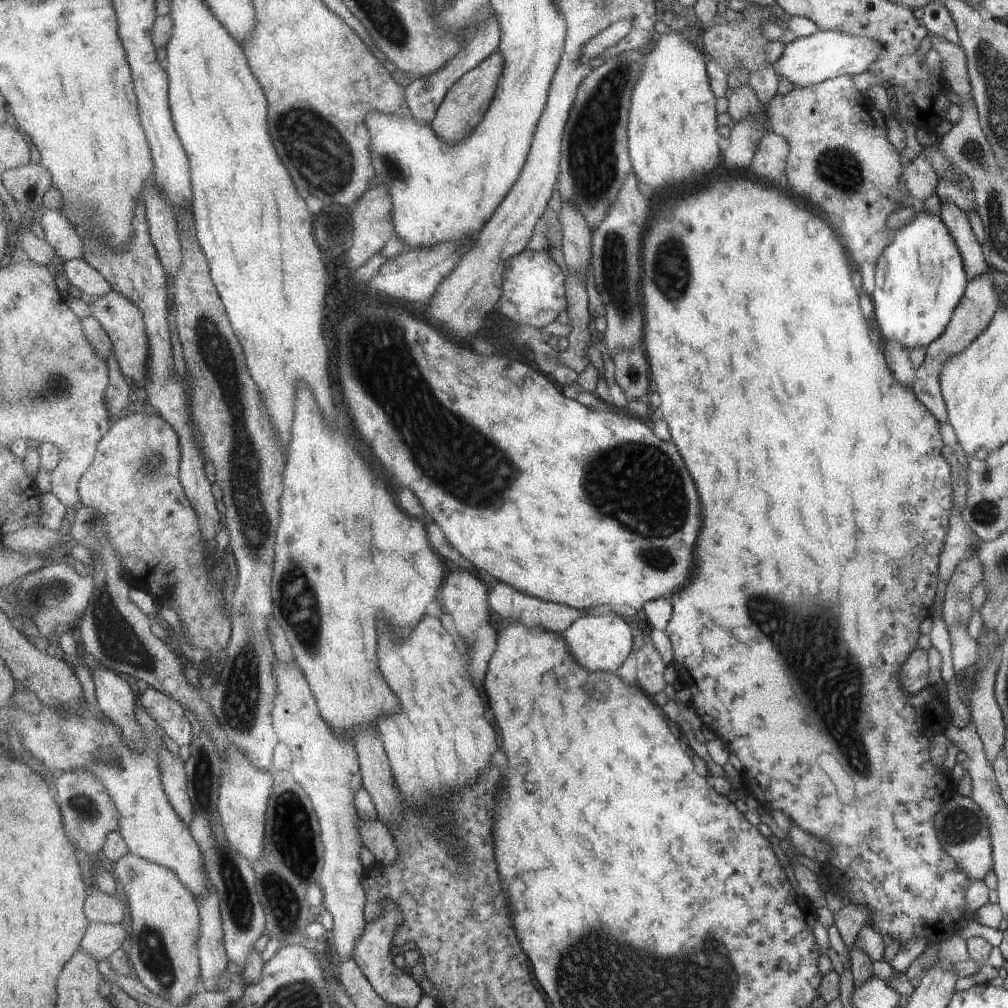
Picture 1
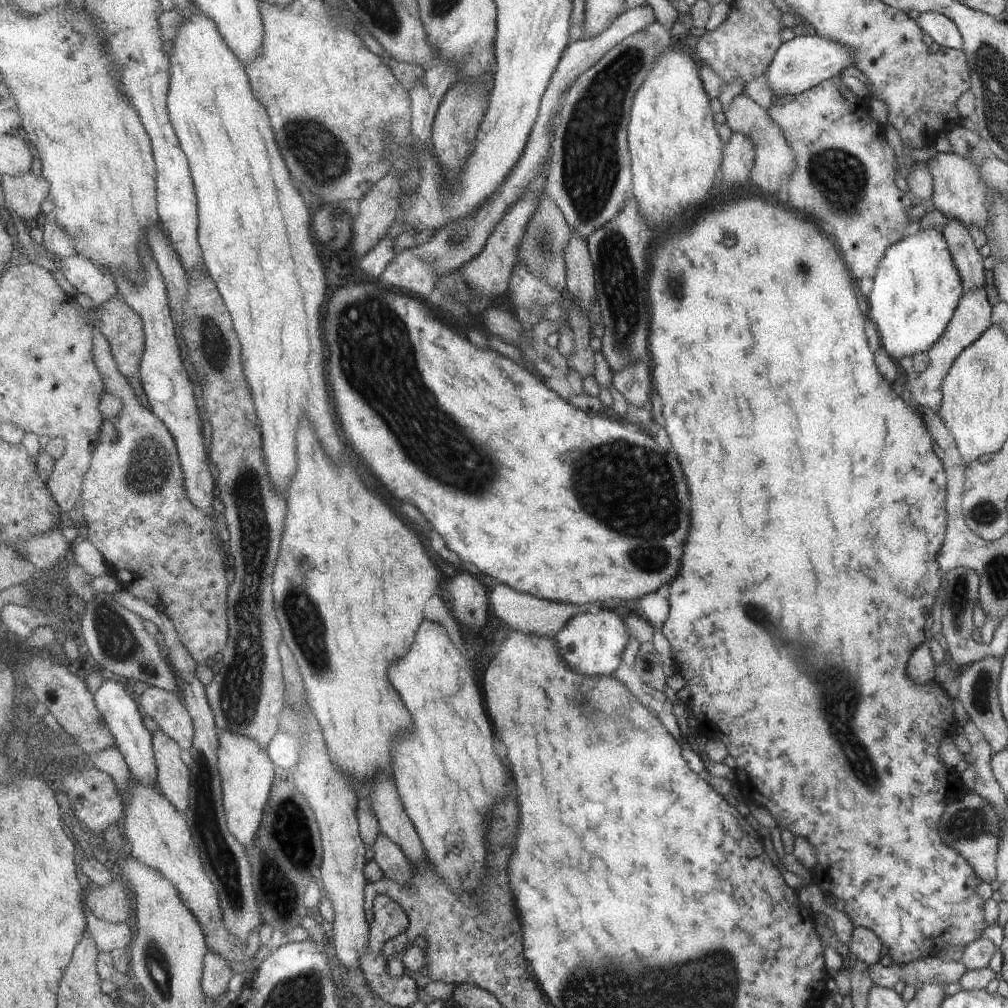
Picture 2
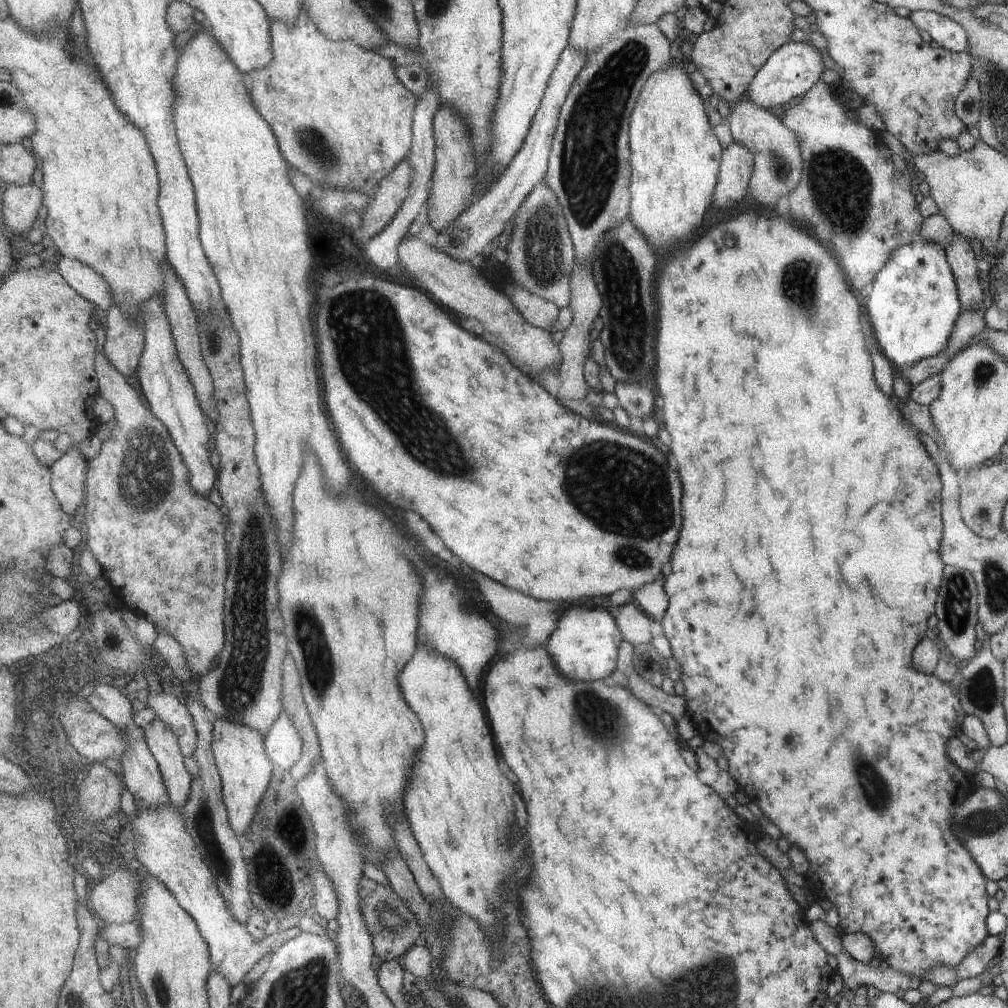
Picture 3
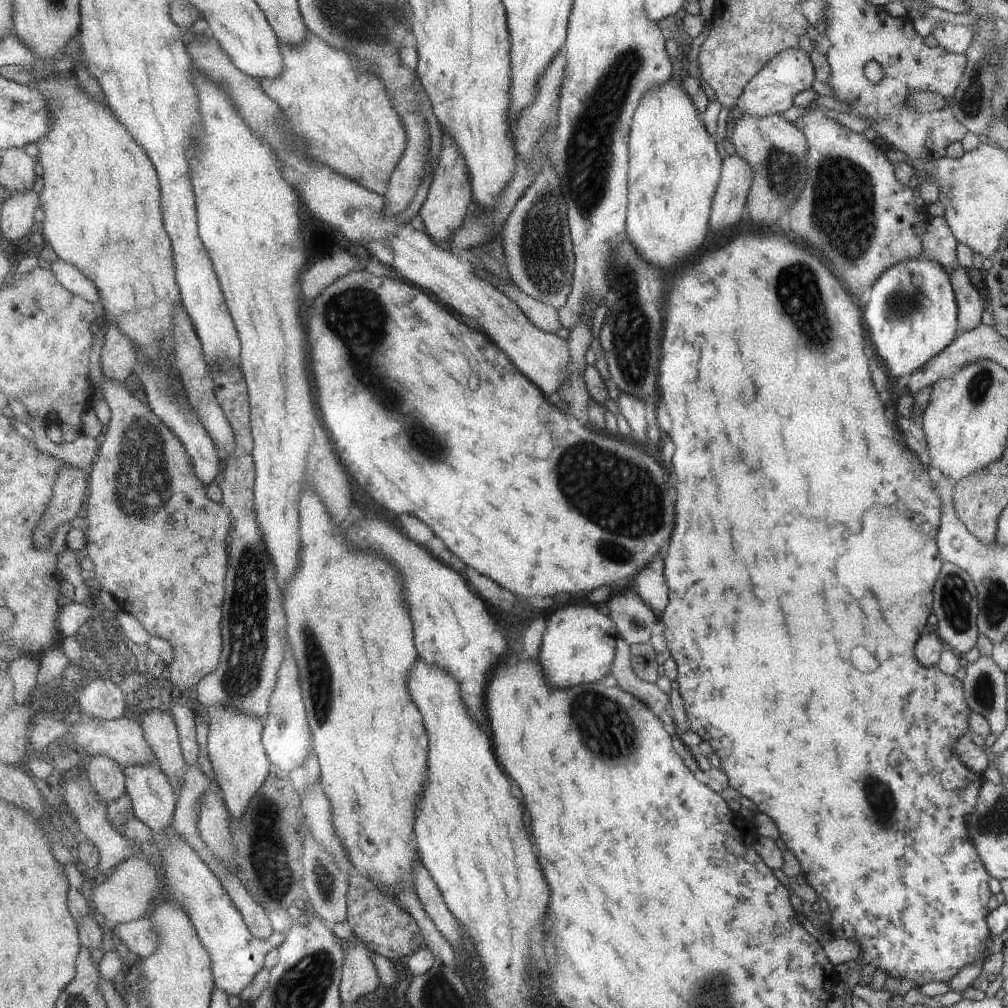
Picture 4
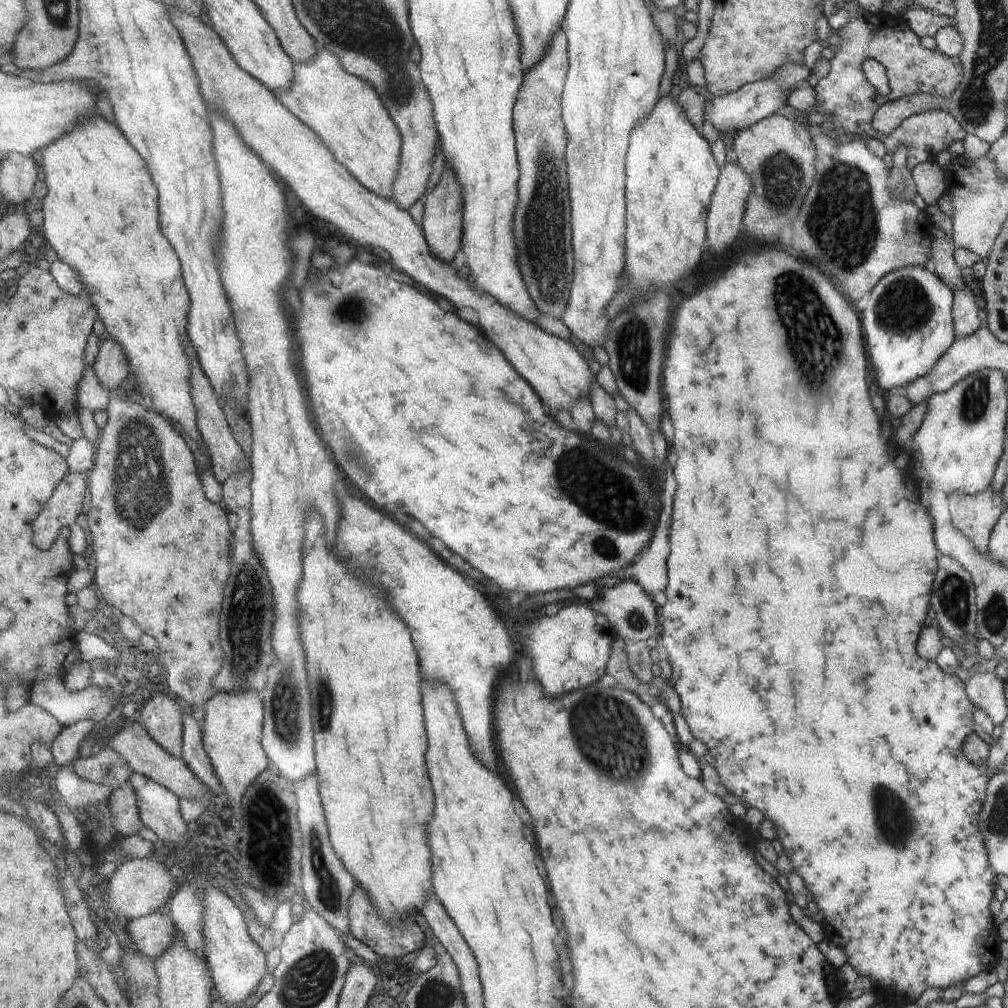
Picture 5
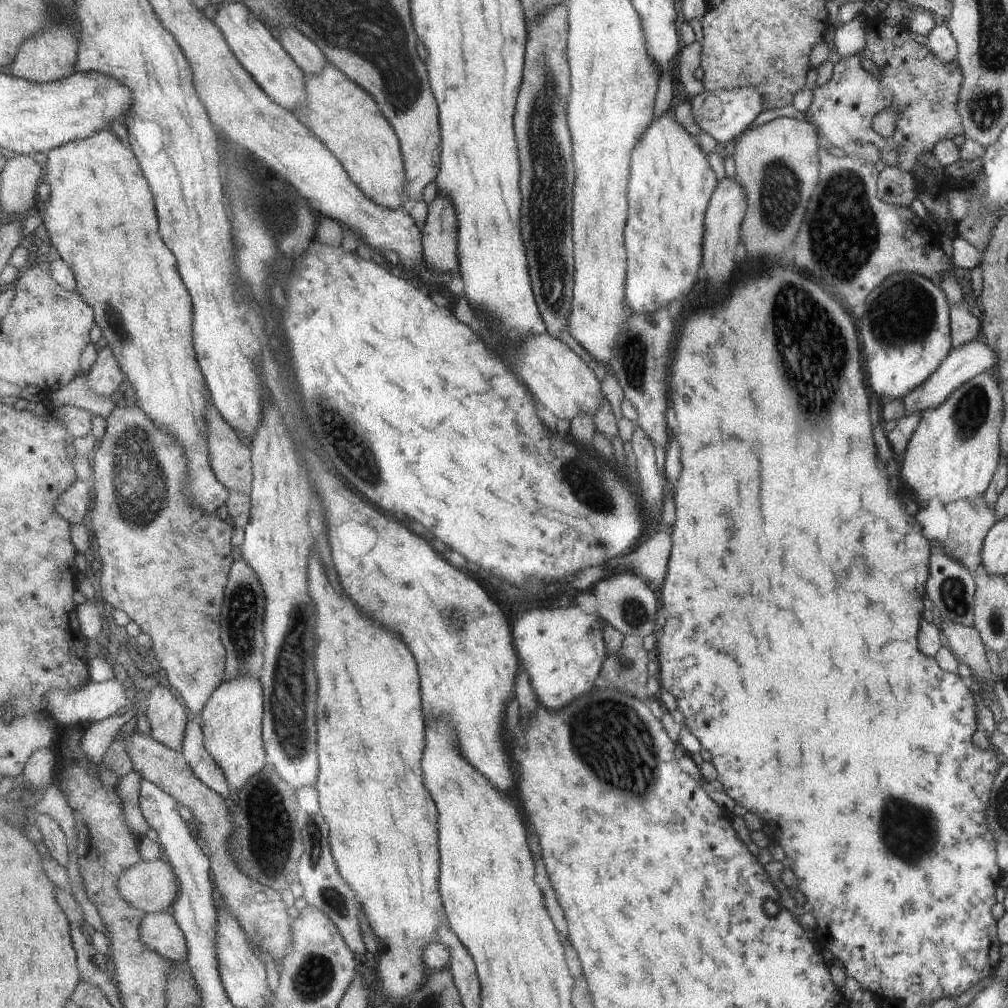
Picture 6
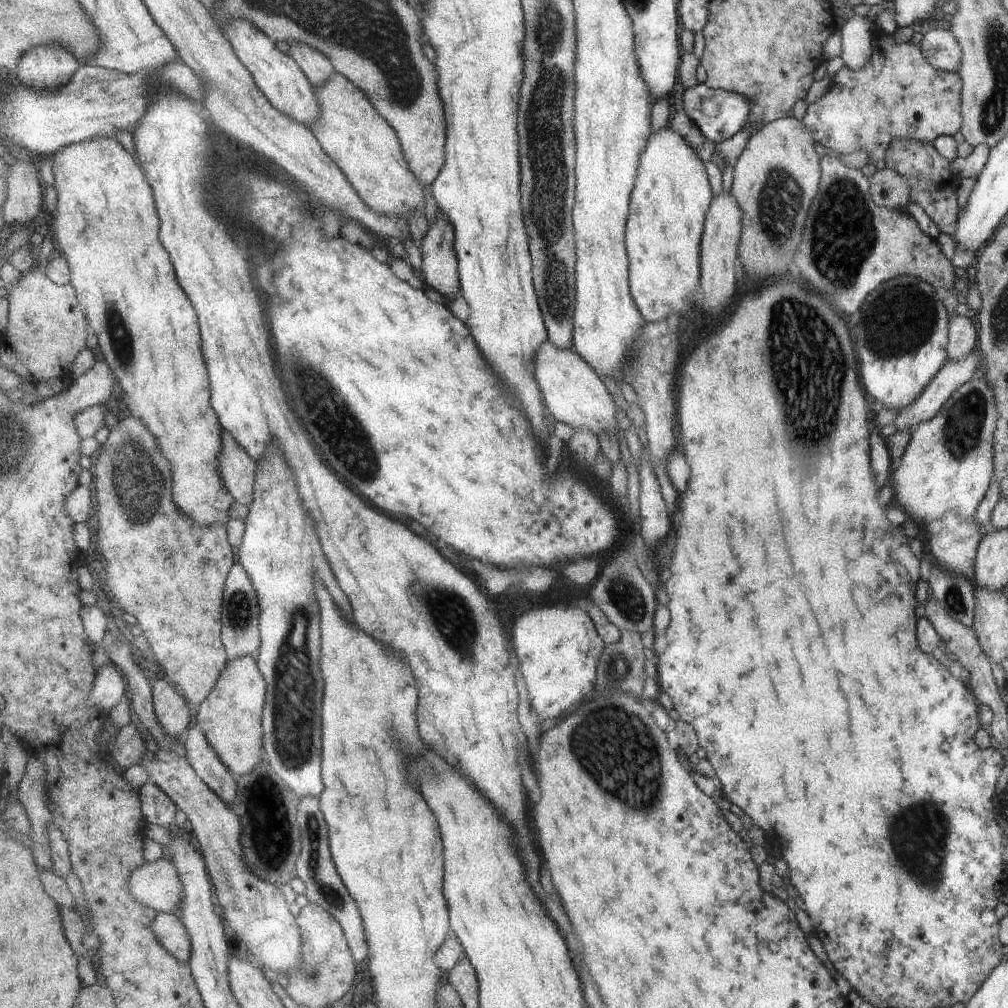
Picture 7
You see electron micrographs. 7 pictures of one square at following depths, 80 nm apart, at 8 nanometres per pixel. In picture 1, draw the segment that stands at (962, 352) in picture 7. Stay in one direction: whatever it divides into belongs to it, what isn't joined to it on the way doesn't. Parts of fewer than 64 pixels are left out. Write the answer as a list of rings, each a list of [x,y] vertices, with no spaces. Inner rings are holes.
[[[940,202],[938,217],[956,246],[968,282],[983,275],[989,267],[985,262],[984,248],[975,240],[965,213],[954,204]]]

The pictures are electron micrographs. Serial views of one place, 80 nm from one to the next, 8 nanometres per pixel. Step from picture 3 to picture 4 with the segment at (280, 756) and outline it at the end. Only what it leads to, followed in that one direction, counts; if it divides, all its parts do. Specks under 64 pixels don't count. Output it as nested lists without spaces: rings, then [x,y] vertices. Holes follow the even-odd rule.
[[[291,645],[286,646],[284,661],[278,672],[277,684],[270,700],[270,711],[267,715],[267,724],[264,726],[262,742],[266,753],[273,765],[291,774],[295,768],[303,766],[313,750],[313,734],[307,722],[307,712],[301,694],[301,678],[299,666]]]

